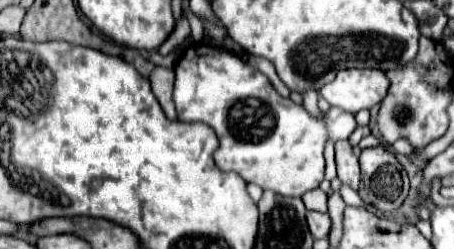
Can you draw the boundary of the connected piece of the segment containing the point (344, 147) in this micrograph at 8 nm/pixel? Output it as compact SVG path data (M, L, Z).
M348 141L336 143L336 167L338 167L338 179L344 185L358 191L360 189L360 163Z

